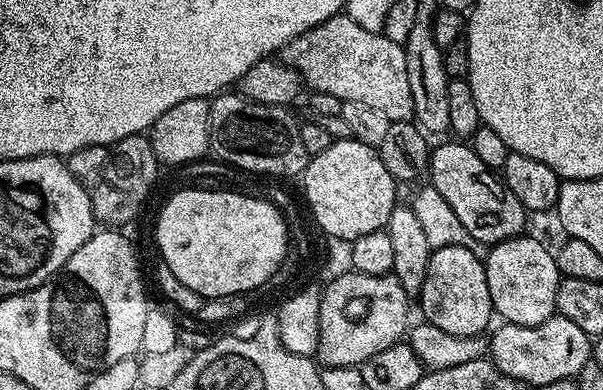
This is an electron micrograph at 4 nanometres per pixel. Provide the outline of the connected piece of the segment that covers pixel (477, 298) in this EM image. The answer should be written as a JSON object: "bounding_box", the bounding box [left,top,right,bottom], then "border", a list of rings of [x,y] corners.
{"bounding_box":[418,246,494,336],"border":[[[466,246],[433,248],[418,299],[420,308],[424,311],[423,319],[438,326],[438,330],[446,330],[446,334],[478,336],[494,320],[490,286],[486,286],[484,261],[477,258],[475,252],[466,250]]]}

